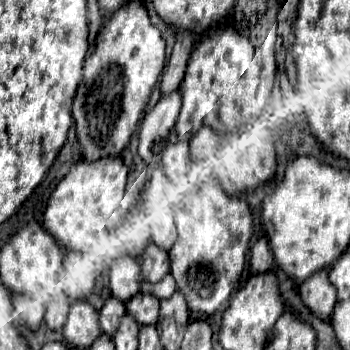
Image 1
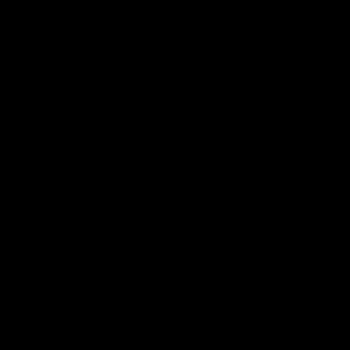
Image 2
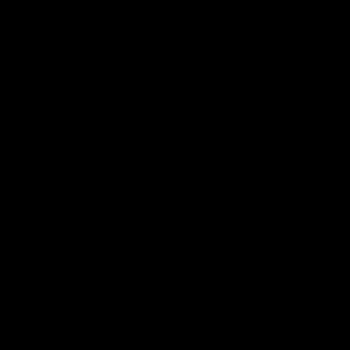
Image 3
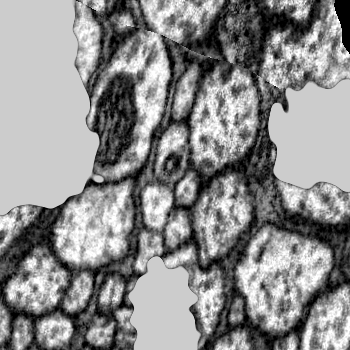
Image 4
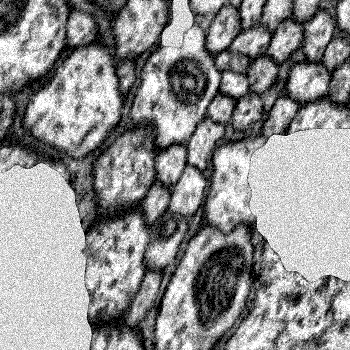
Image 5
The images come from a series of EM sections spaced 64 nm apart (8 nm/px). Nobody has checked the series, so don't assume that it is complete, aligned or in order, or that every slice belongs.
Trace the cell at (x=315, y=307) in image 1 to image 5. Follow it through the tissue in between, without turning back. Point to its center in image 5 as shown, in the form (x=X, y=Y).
(x=81, y=30)

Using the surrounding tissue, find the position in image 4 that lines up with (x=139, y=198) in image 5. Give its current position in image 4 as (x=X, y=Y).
(x=205, y=196)

